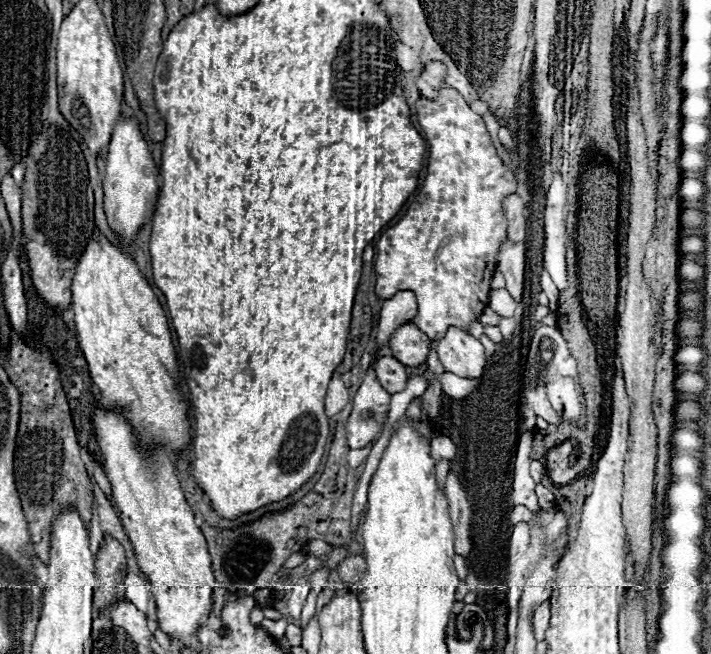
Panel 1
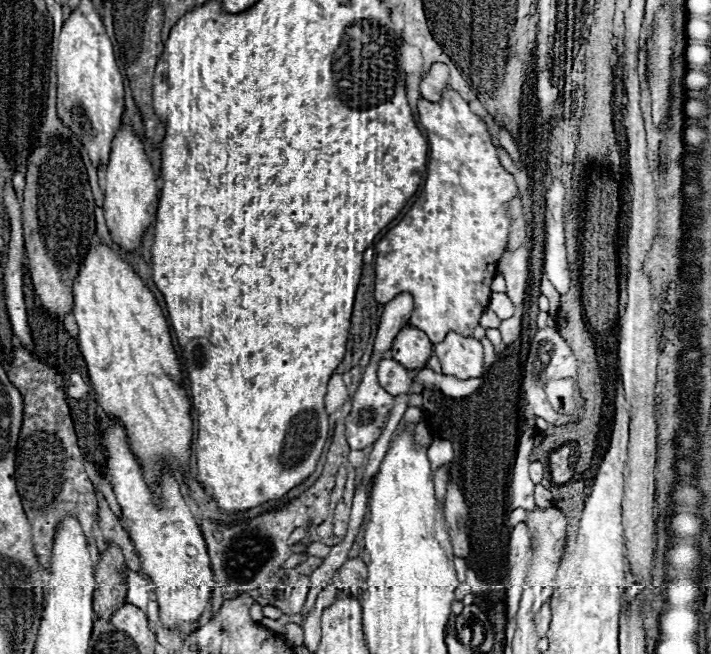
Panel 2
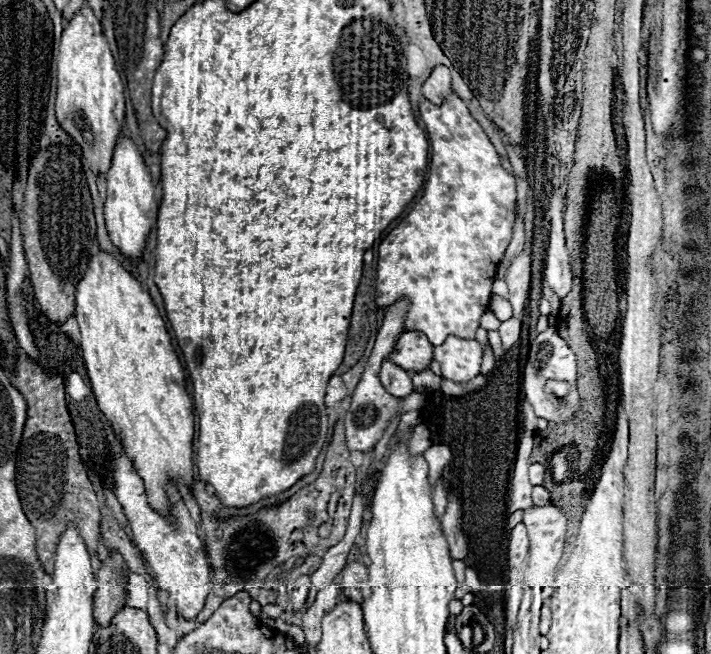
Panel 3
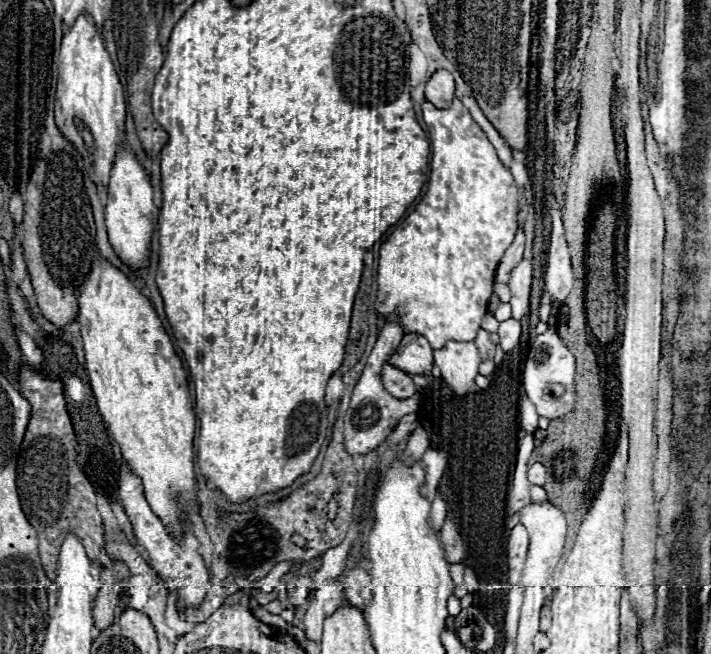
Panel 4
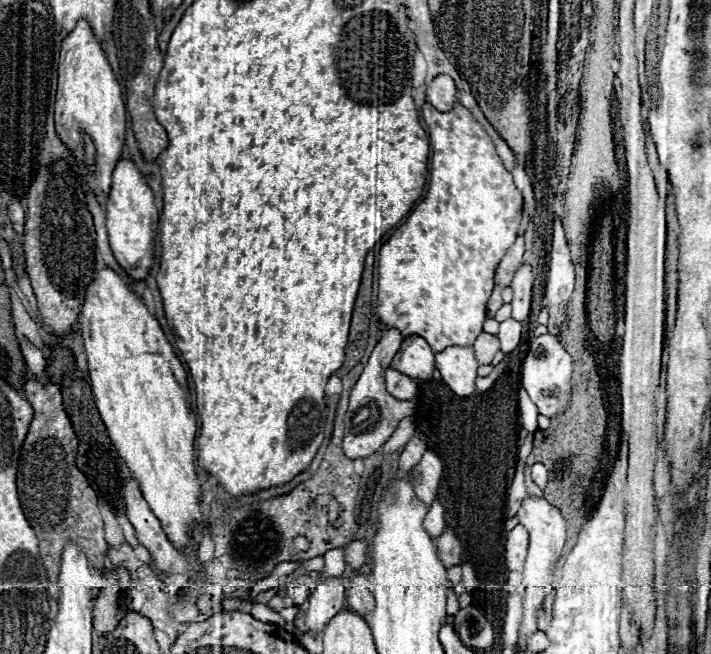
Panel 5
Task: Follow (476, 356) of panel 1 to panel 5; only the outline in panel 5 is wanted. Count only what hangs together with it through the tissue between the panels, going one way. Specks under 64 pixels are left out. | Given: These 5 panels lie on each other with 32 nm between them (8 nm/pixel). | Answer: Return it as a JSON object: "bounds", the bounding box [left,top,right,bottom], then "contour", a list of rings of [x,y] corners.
{"bounds":[436,346,478,396],"contour":[[[448,346],[442,352],[436,352],[436,368],[442,374],[446,386],[458,396],[470,396],[476,392],[474,380],[478,370],[478,360],[474,346]]]}

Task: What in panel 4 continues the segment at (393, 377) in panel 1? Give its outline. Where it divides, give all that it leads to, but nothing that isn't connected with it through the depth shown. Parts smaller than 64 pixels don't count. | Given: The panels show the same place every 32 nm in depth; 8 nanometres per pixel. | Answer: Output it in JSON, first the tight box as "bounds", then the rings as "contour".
{"bounds":[382,364,416,398],"contour":[[[384,364],[382,382],[384,382],[384,388],[396,398],[410,398],[416,392],[412,378],[392,364]]]}

